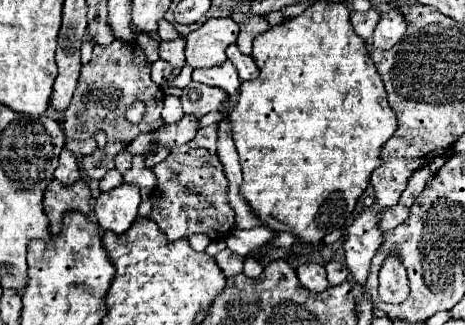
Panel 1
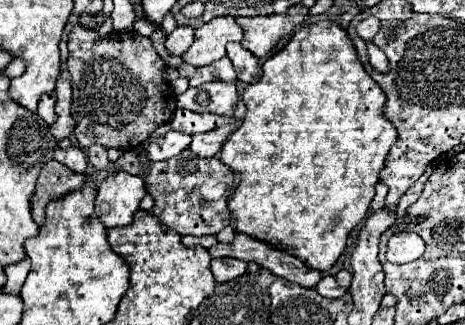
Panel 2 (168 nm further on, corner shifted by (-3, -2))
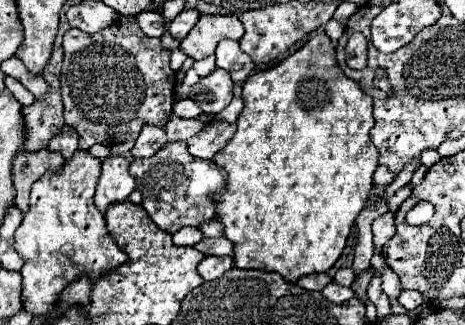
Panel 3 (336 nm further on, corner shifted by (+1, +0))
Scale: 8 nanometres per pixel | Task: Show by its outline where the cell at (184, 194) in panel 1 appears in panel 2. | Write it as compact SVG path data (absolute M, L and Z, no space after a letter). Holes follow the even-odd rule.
M185 149L173 159L149 163L143 175L147 193L155 199L151 213L159 223L179 235L217 235L229 225L227 193L233 183L233 173L219 159L201 159Z

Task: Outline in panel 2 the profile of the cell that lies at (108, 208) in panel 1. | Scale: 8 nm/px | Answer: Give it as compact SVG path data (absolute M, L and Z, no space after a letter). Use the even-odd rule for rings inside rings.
M125 171L111 173L97 191L95 213L105 227L125 227L133 221L145 195L145 183L139 175Z

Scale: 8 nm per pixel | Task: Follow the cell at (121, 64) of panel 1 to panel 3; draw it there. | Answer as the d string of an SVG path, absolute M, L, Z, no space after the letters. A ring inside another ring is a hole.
M119 15L119 19L99 33L85 33L71 29L63 37L63 69L61 69L61 95L65 123L79 133L79 149L89 149L95 143L115 145L127 139L137 139L143 125L165 127L173 111L175 73L169 67L171 51L161 45L161 39L147 37L135 17Z

